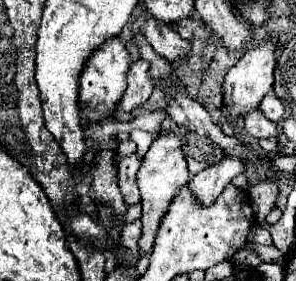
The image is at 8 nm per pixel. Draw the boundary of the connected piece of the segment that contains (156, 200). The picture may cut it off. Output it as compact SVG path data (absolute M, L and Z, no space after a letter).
M174 127L168 133L156 137L154 143L150 145L150 149L148 149L144 161L142 161L140 171L138 171L136 183L138 183L140 195L142 195L142 217L140 217L142 233L140 233L140 239L138 239L138 249L140 249L138 259L142 255L150 255L154 239L156 239L156 233L158 233L158 227L160 227L162 217L166 215L166 211L170 207L170 201L176 197L180 187L186 185L188 179L190 179L186 159L184 159L184 153L182 153L182 141L184 141L186 133L188 131L182 129L182 127Z

